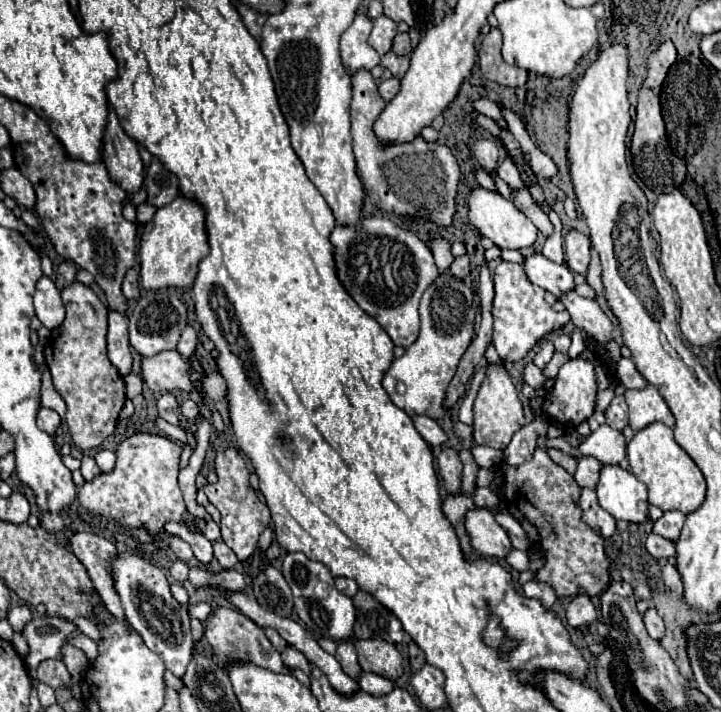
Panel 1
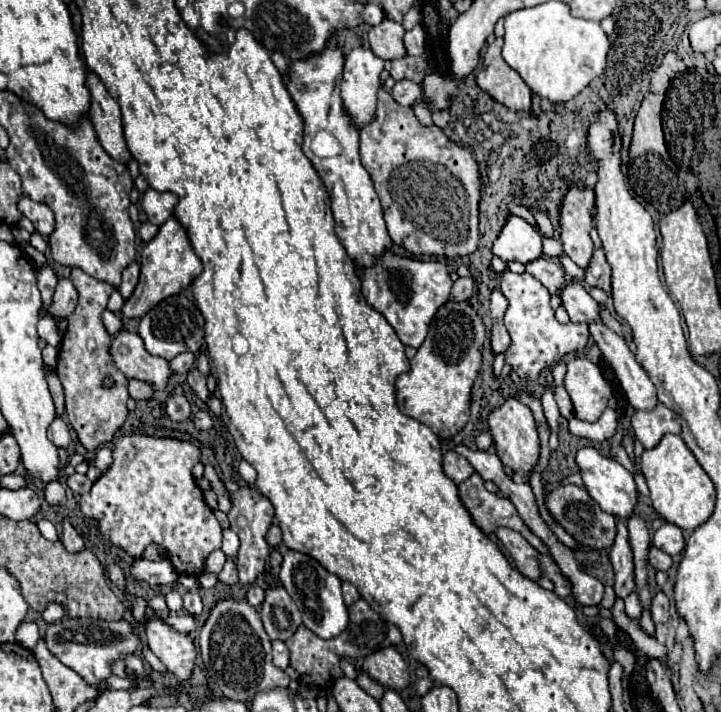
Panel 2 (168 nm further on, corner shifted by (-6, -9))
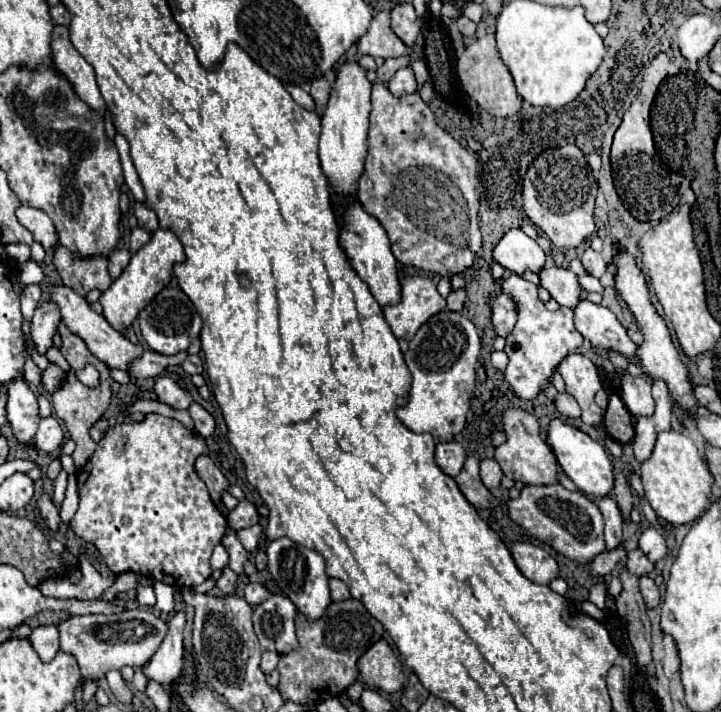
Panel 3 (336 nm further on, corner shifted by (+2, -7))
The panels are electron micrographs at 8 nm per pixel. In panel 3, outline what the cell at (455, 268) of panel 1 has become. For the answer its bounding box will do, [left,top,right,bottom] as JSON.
[447,290,465,312]

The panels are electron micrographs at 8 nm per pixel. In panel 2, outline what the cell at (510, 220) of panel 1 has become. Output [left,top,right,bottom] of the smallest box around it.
[493,216,543,264]

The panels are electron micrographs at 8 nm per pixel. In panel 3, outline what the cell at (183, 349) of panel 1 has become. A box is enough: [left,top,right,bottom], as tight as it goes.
[127,350,189,378]

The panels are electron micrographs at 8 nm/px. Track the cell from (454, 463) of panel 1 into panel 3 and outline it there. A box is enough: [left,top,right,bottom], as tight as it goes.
[435,440,465,478]

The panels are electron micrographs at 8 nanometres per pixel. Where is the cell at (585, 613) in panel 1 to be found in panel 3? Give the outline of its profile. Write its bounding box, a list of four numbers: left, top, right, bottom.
[591,546,627,576]

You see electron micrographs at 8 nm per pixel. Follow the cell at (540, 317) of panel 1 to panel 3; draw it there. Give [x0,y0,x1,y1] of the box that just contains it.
[501,274,583,400]

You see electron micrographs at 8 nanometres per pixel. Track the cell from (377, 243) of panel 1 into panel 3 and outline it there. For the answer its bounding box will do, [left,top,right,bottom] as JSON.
[383,274,447,340]

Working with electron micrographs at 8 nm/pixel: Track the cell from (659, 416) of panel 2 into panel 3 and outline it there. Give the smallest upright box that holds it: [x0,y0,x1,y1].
[631,380,673,462]

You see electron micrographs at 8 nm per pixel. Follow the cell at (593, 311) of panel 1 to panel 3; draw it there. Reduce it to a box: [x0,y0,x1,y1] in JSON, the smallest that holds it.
[621,376,655,416]

